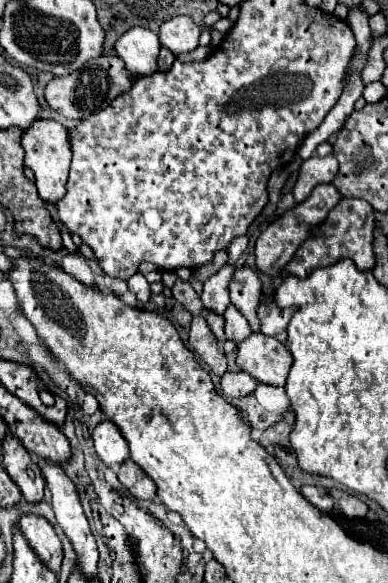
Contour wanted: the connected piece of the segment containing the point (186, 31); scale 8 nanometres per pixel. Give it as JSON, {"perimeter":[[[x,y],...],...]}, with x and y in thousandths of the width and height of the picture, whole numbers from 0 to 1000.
{"perimeter":[[[454,27],[423,38],[412,48],[412,75],[454,96],[500,86],[510,79],[510,62],[515,45],[485,27]]]}

